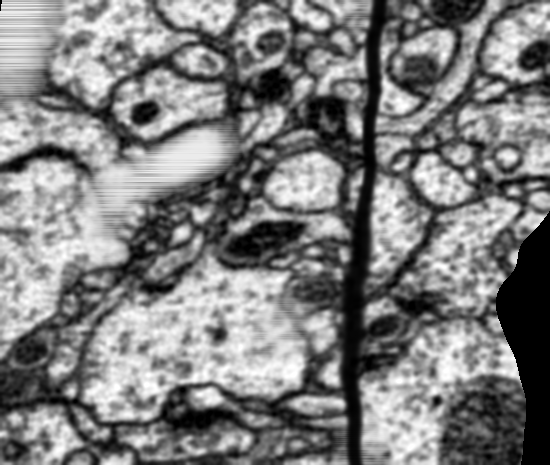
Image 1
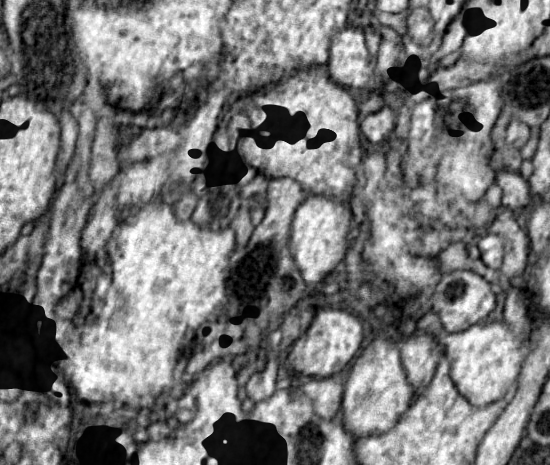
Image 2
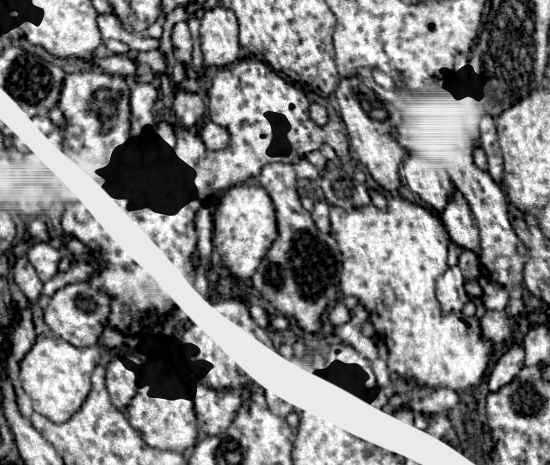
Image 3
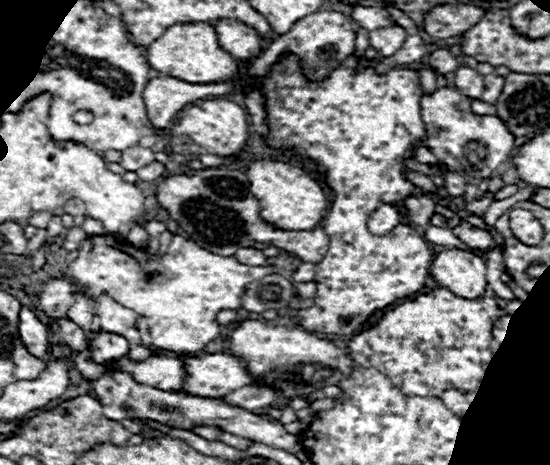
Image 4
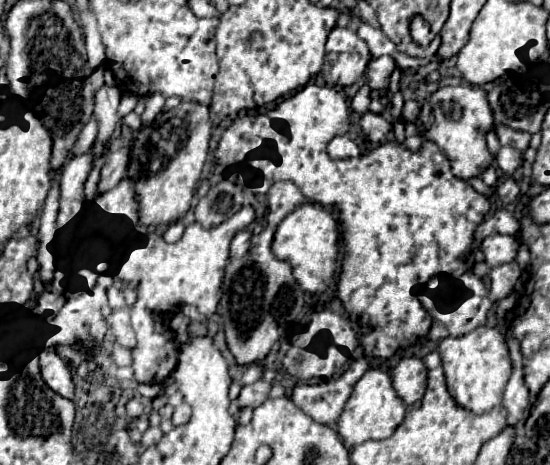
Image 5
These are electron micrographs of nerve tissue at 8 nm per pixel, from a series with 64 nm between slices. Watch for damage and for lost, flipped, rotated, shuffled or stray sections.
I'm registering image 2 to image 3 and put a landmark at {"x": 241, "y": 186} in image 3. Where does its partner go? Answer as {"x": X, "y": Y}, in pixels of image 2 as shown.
{"x": 320, "y": 201}

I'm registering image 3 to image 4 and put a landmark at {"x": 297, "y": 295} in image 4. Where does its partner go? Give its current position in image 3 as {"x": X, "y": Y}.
{"x": 326, "y": 164}

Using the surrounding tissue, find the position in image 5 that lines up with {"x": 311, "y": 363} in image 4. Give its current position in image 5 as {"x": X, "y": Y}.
{"x": 187, "y": 129}

